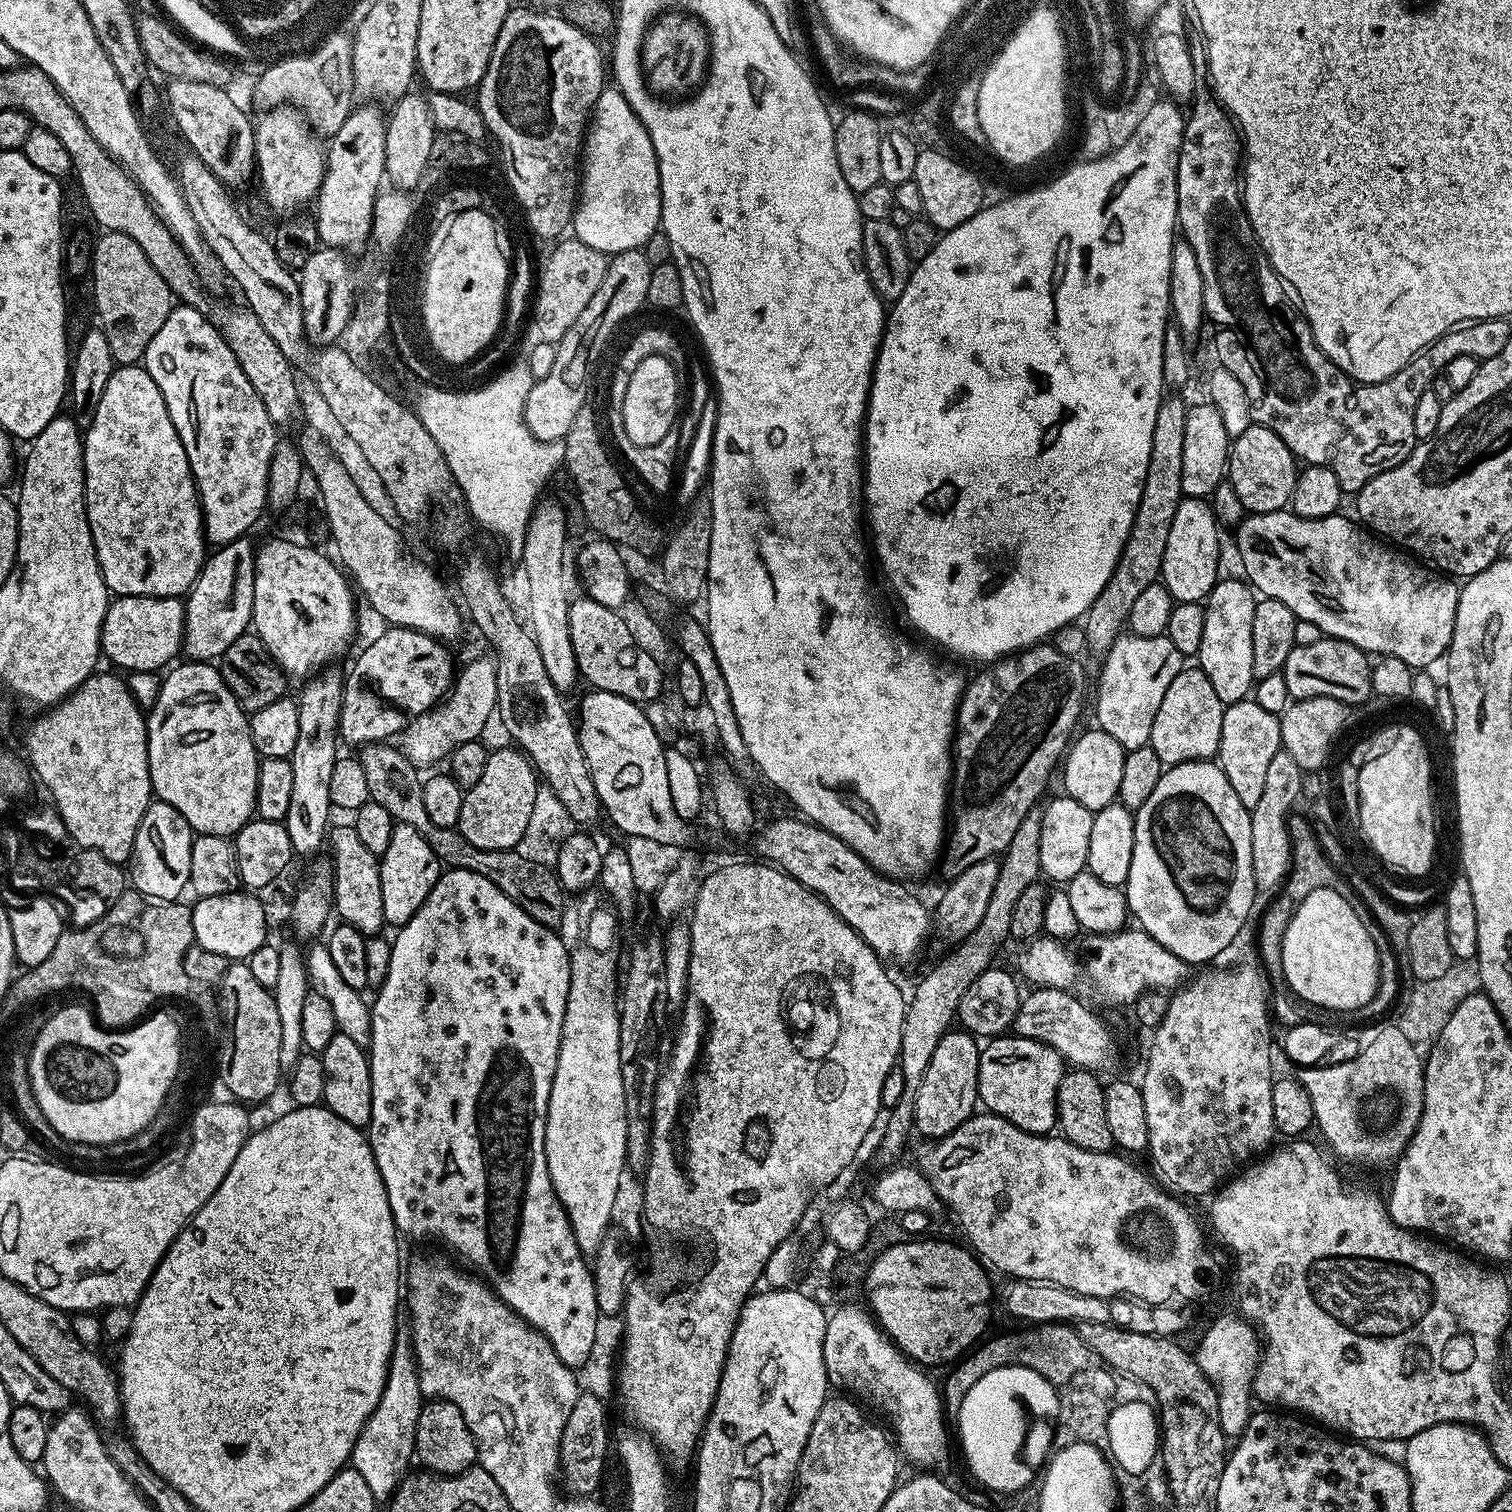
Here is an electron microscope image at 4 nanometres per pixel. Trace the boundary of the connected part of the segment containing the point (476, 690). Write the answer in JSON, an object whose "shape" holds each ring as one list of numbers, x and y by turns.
{"shape":[[488,650,488,653,470,661,456,678,448,699,438,704,435,708,415,717,408,727,401,733,400,749,412,764,423,767,434,764,438,760,449,757,458,745,464,742,477,740,482,736,491,716,496,712,497,704,497,658,496,653]]}

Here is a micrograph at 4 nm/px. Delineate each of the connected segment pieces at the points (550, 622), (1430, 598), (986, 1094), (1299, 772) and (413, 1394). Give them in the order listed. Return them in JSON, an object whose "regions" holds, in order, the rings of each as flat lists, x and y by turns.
{"regions":[[[545,499,537,503,524,539,524,555,522,566,526,570,530,596,526,613,532,618,530,631,536,639,538,650,542,654,542,662,546,662,546,674,550,674,550,682,561,690,572,688,578,681,574,646,570,642,568,629,568,580,564,577,564,547,568,544,568,516,564,508,554,501]],[[1291,510,1254,512,1245,515,1244,519,1240,521,1238,527,1235,529,1235,532,1237,531,1236,548,1240,551,1240,564,1244,567,1245,574,1243,573,1243,575,1246,577,1247,583,1261,597,1269,600,1277,600,1278,602,1286,602,1286,606,1290,606,1290,610,1296,615,1297,620,1314,622,1314,626,1318,626,1325,637,1345,640,1354,646,1364,649,1369,654,1402,658,1402,662,1409,664,1413,670,1421,670,1420,668,1426,667,1427,664,1434,663,1439,656,1441,659,1447,653,1448,644,1454,634,1454,618,1458,610,1458,598,1460,597,1461,585,1455,579,1449,578,1447,575,1433,570,1431,567,1425,566,1419,559,1413,558,1411,555,1389,546,1383,539,1373,538,1355,519,1352,519,1353,521,1347,520,1346,517,1340,515,1322,516,1313,520,1297,516]],[[1001,1034,980,1049,976,1087,979,1103,983,1107,985,1104,991,1115,1005,1116,1023,1132,1051,1133,1058,1124,1056,1095,1065,1071,1065,1060,1050,1045,1015,1034]],[[1281,751,1274,754,1262,790,1262,798,1258,798,1258,806,1250,809,1250,854,1254,866,1254,886,1259,893,1267,894,1279,891,1288,878,1288,871,1292,868,1292,843,1288,833,1288,817,1293,811,1296,799,1304,788,1306,773,1304,769,1290,758,1290,754]],[[411,1339,398,1342,392,1351,392,1362,388,1368,388,1381,382,1398,370,1414,368,1425,362,1430,352,1451,351,1467,357,1468,370,1482,370,1490,378,1498,391,1497,404,1479,408,1468,408,1456,416,1450,416,1413,418,1411,418,1383,420,1374,416,1371,416,1353]]]}

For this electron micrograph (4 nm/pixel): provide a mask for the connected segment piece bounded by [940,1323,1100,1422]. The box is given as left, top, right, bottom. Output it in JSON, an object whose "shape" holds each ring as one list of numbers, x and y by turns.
{"shape":[[1039,1323,1038,1325,1035,1325,1034,1327,1031,1328,1026,1328,1026,1329,1030,1329,1030,1330,1022,1330,1020,1332,1010,1332,1008,1334,1002,1334,1000,1336,996,1336,992,1339,990,1339,988,1342,983,1341,976,1349,973,1349,966,1357,963,1357,950,1371,952,1371,946,1378,944,1384,942,1382,942,1389,941,1389,941,1397,942,1397,942,1407,944,1409,944,1413,945,1413,945,1419,947,1421,950,1422,954,1422,957,1421,957,1418,959,1416,959,1410,960,1410,960,1406,962,1404,962,1400,964,1398,964,1396,966,1396,966,1393,968,1392,968,1390,970,1390,970,1388,972,1388,972,1386,974,1386,974,1384,976,1384,976,1382,978,1382,978,1380,980,1380,980,1378,982,1378,982,1376,984,1376,984,1374,992,1369,995,1369,997,1367,1000,1366,1011,1366,1011,1365,1019,1365,1019,1366,1024,1366,1024,1367,1028,1367,1028,1368,1032,1368,1034,1369,1036,1372,1040,1373,1042,1375,1042,1377,1046,1377,1047,1379,1049,1379,1049,1381,1051,1381,1051,1383,1058,1387,1058,1388,1062,1388,1066,1382,1066,1380,1070,1379,1073,1374,1078,1374,1080,1372,1088,1372,1090,1371,1092,1368,1096,1367,1097,1365,1099,1366,1100,1364,1100,1359,1099,1356,1097,1355,1096,1352,1094,1351,1090,1351,1089,1347,1086,1346,1084,1340,1081,1339,1081,1337,1078,1335,1078,1333,1075,1331,1075,1327,1073,1325,1070,1325,1069,1323]]}

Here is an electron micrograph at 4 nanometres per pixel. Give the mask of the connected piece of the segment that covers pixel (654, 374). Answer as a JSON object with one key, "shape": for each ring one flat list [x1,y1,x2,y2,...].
{"shape":[[665,356,642,358,642,362,638,362,634,374,630,374,630,386,626,386,626,394,619,401,624,436,632,443,633,449,665,443,673,435,682,408,680,384,681,377,677,376,674,366]]}

